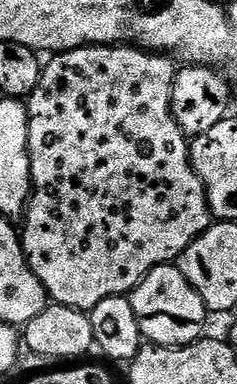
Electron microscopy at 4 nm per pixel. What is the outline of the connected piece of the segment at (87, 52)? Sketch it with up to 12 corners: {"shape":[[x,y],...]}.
{"shape":[[54,54],[23,254],[90,311],[210,225],[176,62]]}

